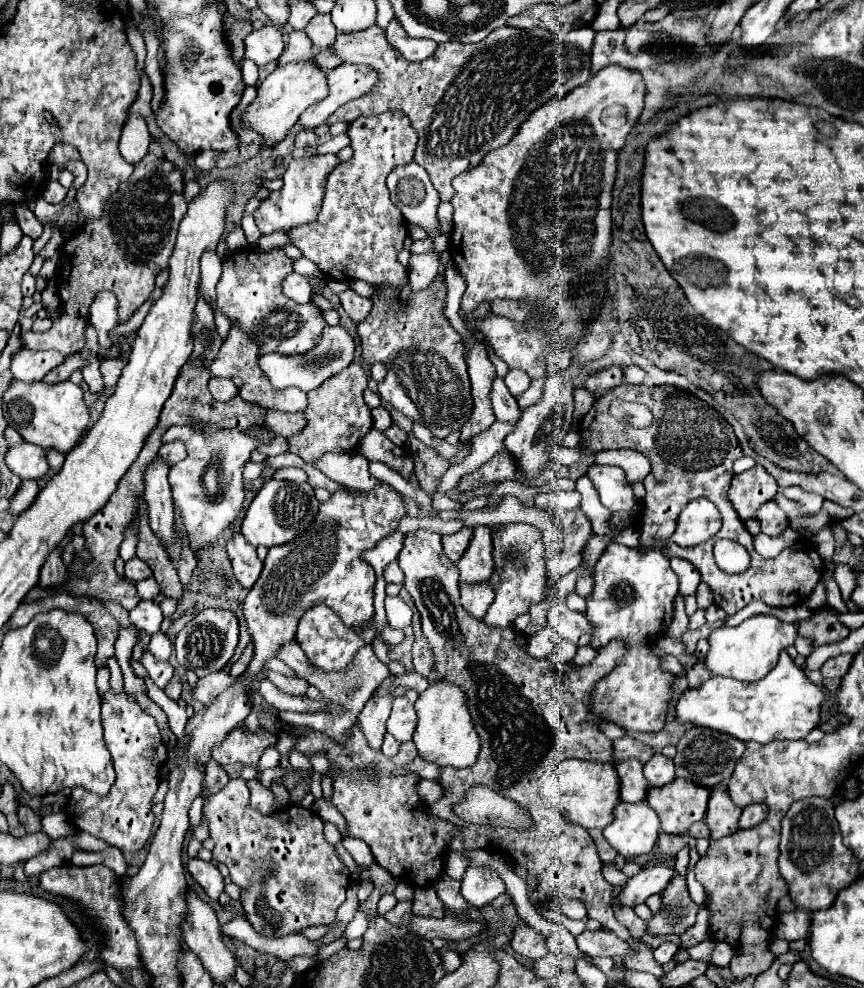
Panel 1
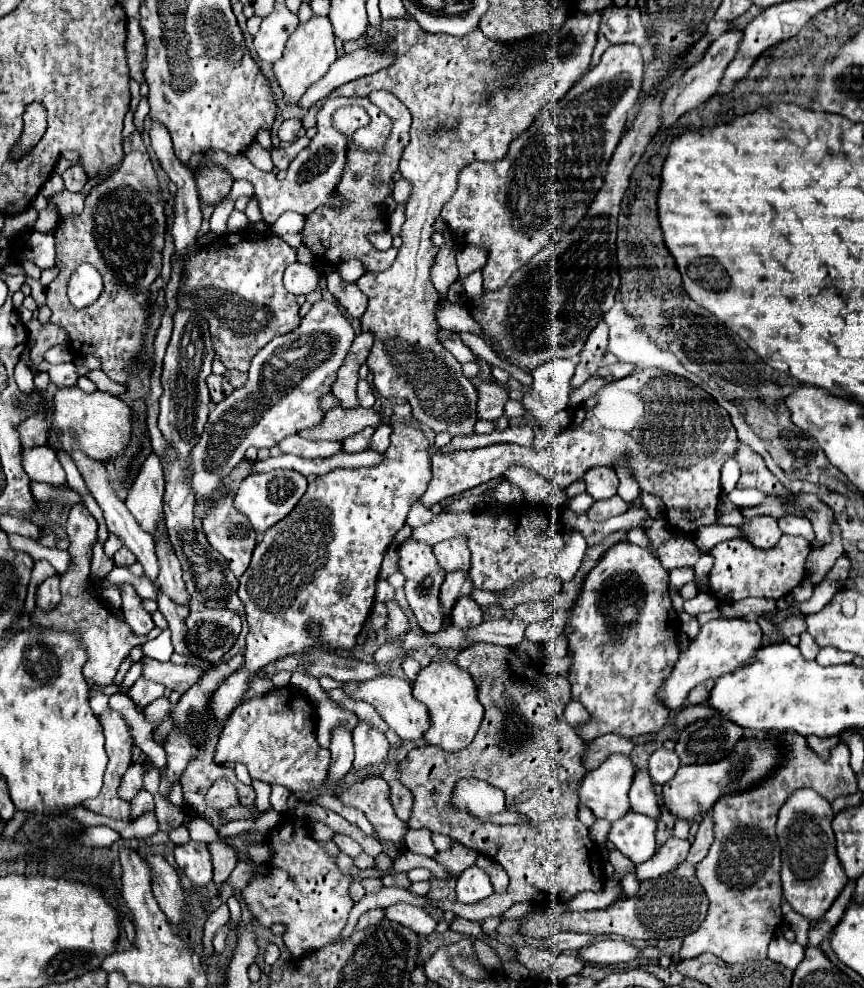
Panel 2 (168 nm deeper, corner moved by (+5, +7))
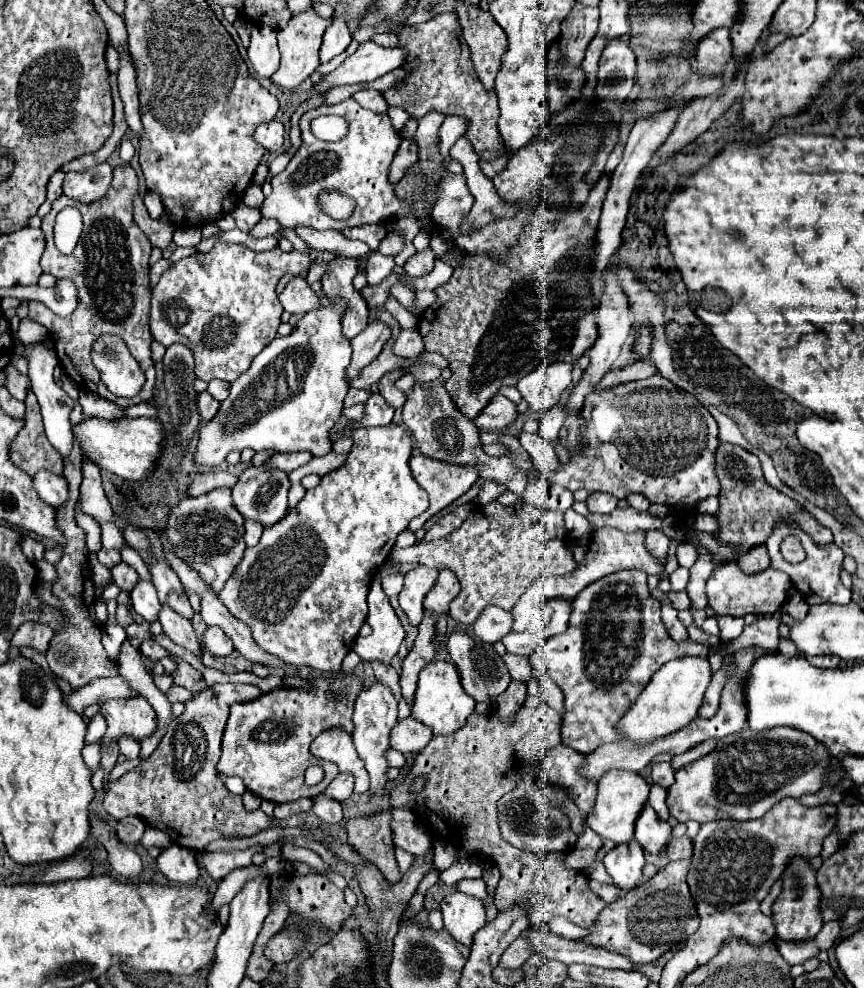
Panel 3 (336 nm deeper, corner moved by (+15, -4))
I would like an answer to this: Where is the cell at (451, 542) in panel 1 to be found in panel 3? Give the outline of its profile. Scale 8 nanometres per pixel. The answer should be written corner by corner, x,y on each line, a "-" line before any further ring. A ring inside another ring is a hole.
440,571
438,581
436,581
436,587
424,599
424,609
432,611
434,615
448,613
450,601
458,593
460,593
460,583
458,583
456,575
452,575
450,571

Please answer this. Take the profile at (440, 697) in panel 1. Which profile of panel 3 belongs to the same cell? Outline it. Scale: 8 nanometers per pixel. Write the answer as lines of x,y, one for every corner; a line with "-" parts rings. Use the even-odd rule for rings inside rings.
432,661
428,663
422,671
420,671
420,679
418,679
418,691
414,697
414,705
412,705
412,717
426,723
428,727
432,727
432,731
436,735
448,735
456,729
460,729
468,715
474,713
474,699
470,695
464,693
462,685
460,685
460,673
454,667
454,663
450,661

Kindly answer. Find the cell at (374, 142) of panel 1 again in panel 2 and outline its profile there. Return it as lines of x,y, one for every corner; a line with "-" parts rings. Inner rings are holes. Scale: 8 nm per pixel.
378,90
378,92
372,92
368,98
376,106
380,106
384,114
392,120
392,130
382,150
374,150
374,152
358,148
354,140
350,140
348,160
346,160
346,166
336,190
336,196
342,200
342,206
322,206
314,210
310,216
306,216
306,224
300,230
300,236
302,236
302,244
314,254
318,266
338,268
342,262
356,258
364,264
368,272
382,272
382,270
388,270
398,256
398,248
390,248
386,252
378,250
370,242
370,234
388,230
384,202
390,196
392,174
398,172
402,152
410,140
412,116
408,108
402,106
400,100
390,92

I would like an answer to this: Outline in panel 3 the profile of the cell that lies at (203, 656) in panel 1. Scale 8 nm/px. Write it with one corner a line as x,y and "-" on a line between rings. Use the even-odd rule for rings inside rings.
208,627
204,633
204,647
206,651
210,651
212,655
220,655
226,657
234,651
234,643
230,637
226,637
226,633
220,627

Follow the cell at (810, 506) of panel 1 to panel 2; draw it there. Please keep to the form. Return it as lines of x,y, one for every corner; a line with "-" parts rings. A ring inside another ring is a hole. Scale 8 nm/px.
782,516
778,520
778,524
780,524
780,530
784,534
802,536
808,542
814,542
814,530
812,530
812,524
808,518
804,518
804,516

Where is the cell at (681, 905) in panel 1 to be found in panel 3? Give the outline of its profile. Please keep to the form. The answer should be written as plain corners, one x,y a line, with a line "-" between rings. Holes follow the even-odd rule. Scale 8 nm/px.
674,861
660,869
652,879
644,881
636,891
618,897
610,903
592,927
592,935
586,937
586,943
596,943
608,951
628,955
636,965
646,965
662,957
672,945
684,941
700,925
696,915
696,903
690,899
686,885
688,861

